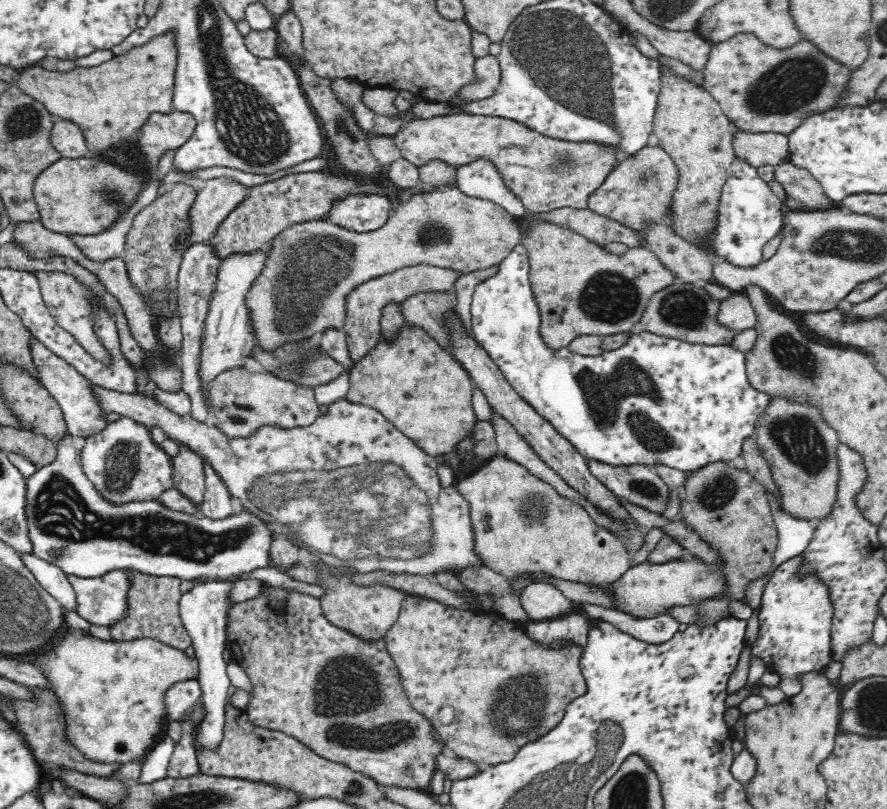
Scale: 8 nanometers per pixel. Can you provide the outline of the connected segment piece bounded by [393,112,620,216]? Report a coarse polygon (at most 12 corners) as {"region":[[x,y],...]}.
{"region":[[460,112],[406,120],[417,167],[489,160],[535,216],[588,209],[614,145]]}

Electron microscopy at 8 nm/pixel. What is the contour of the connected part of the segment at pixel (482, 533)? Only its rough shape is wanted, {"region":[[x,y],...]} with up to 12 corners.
{"region":[[497,456],[456,488],[506,579],[612,584],[620,537]]}

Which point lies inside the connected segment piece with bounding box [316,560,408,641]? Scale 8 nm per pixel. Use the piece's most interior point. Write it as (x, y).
(368, 612)

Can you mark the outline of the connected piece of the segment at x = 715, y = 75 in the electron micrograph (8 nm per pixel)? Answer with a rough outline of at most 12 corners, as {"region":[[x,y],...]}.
{"region":[[800,39],[710,45],[701,86],[744,131],[836,109],[853,70]]}

